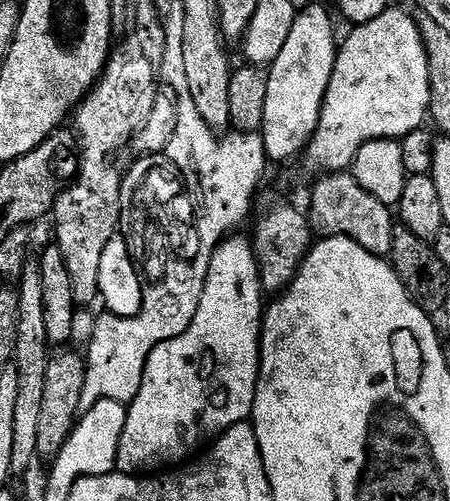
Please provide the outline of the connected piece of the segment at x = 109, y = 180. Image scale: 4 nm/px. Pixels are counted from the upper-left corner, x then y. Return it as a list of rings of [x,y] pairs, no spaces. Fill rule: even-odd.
[[[110,79],[106,87],[95,86],[73,116],[73,126],[80,140],[78,177],[59,195],[52,215],[58,218],[56,245],[60,253],[64,253],[64,262],[68,264],[75,304],[94,305],[90,303],[99,302],[100,261],[108,241],[119,234],[122,218],[120,193],[124,171],[114,164],[114,158],[125,147],[131,146],[137,135],[134,123],[142,119],[142,111],[146,111],[146,107],[152,107],[150,91],[122,91],[122,87],[114,87],[114,79]]]

